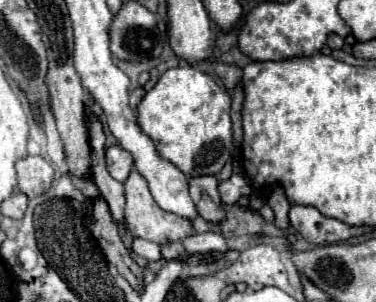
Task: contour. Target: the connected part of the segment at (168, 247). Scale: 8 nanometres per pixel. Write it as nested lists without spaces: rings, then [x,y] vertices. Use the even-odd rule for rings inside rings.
[[[168,241],[166,245],[162,245],[162,257],[164,257],[166,261],[176,259],[176,257],[180,257],[182,253],[184,253],[184,247],[180,245],[180,241]]]

